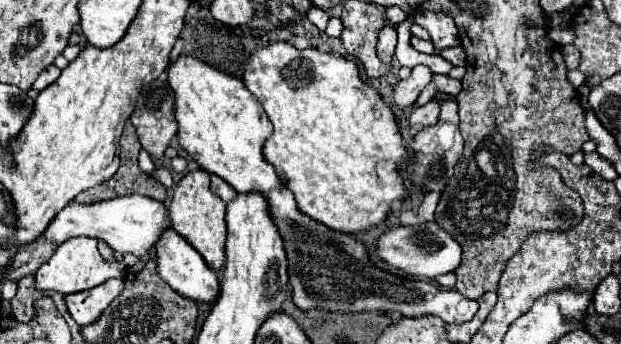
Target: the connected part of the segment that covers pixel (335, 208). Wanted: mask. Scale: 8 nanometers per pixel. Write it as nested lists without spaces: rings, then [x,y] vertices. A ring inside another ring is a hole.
[[[278,41],[252,51],[244,63],[244,85],[252,91],[268,115],[274,131],[266,139],[262,153],[264,159],[278,171],[282,183],[294,193],[298,209],[322,225],[354,233],[372,225],[380,225],[390,211],[394,199],[404,199],[406,185],[398,175],[398,167],[408,159],[402,145],[392,109],[382,101],[378,91],[364,83],[358,65],[350,59],[322,53],[314,47],[298,51],[290,43]]]

